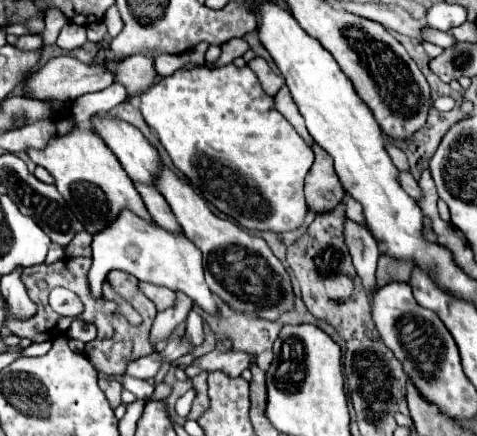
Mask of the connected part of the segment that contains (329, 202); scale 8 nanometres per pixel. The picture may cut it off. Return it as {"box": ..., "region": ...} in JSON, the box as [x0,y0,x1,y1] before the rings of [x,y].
{"box":[304,146,344,212],"region":[[[314,146],[314,154],[316,154],[316,160],[310,172],[306,174],[306,186],[304,186],[306,202],[310,210],[324,212],[340,204],[344,196],[344,188],[334,172],[330,156],[320,146]]]}

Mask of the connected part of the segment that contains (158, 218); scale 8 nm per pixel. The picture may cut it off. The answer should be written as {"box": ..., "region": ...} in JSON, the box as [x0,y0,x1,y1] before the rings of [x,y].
{"box":[136,184,182,232],"region":[[[136,184],[136,188],[138,188],[138,192],[140,192],[140,196],[142,196],[142,200],[144,200],[146,208],[148,208],[148,212],[150,212],[150,216],[154,218],[154,222],[158,226],[166,228],[168,232],[182,232],[182,226],[178,224],[174,212],[170,210],[170,206],[166,204],[166,200],[160,196],[158,190],[142,186],[142,184]]]}

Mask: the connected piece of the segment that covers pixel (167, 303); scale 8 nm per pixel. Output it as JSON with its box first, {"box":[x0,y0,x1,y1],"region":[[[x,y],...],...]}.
{"box":[140,282,176,310],"region":[[[140,282],[140,288],[146,296],[150,296],[150,300],[154,300],[158,310],[166,310],[176,304],[176,292],[172,292],[168,288],[160,288],[160,286],[154,286],[148,282]]]}

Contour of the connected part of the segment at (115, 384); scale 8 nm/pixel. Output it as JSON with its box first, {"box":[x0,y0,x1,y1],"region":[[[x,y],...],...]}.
{"box":[100,378,122,408],"region":[[[102,378],[100,380],[100,388],[104,390],[108,402],[112,404],[112,408],[116,408],[116,404],[120,404],[120,392],[122,392],[122,386],[116,378]]]}

